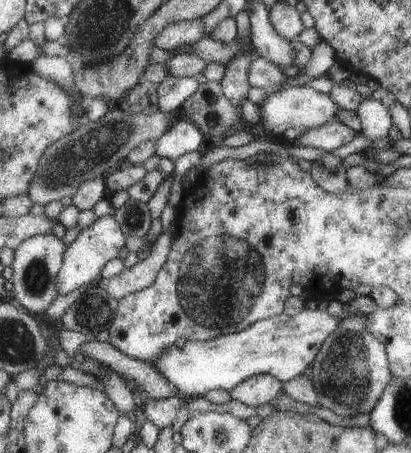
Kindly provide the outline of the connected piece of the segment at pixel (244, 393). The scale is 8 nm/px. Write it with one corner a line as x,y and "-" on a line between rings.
264,373
247,378
231,390
230,395
235,400
255,408
262,404
270,404
271,400
284,390
285,383
271,374

